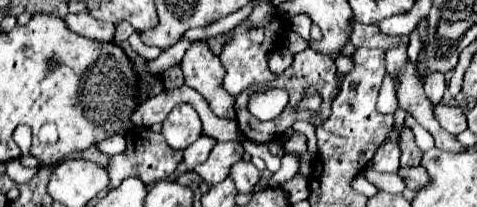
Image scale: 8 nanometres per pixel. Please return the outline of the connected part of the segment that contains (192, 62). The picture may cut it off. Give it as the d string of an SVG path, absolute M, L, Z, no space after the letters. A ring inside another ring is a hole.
M205 40L191 42L183 56L181 68L185 84L201 92L219 118L235 118L235 98L223 90L225 70Z

